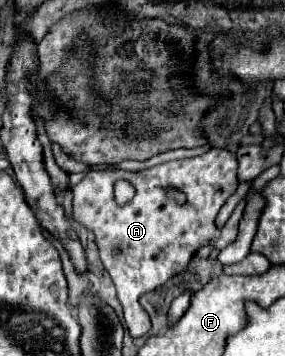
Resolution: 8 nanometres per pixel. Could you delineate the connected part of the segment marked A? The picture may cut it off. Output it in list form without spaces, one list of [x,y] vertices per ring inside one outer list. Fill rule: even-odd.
[[[210,149],[204,155],[168,161],[140,173],[90,171],[76,187],[72,187],[72,217],[96,235],[102,265],[116,285],[118,299],[124,307],[124,321],[134,339],[144,337],[150,331],[148,313],[138,303],[140,295],[164,285],[170,277],[186,269],[190,257],[194,257],[200,247],[212,245],[220,251],[238,237],[238,221],[244,211],[244,201],[236,205],[224,227],[216,227],[216,215],[220,207],[230,195],[236,193],[236,171],[238,161],[234,153],[228,149]],[[118,179],[130,181],[136,187],[136,195],[126,207],[118,207],[114,201],[112,191]],[[164,187],[182,189],[186,193],[186,203],[176,205],[174,201],[164,201]]]

